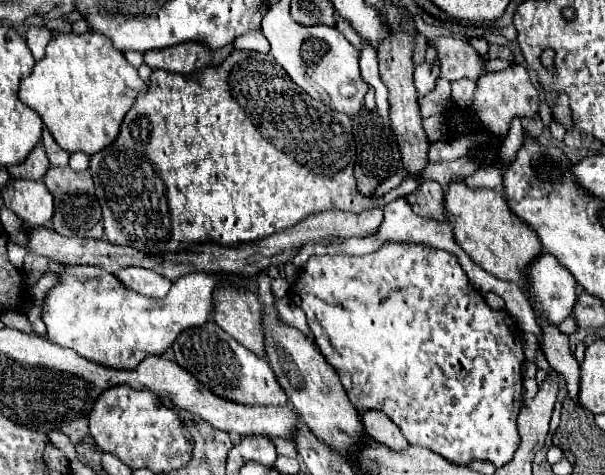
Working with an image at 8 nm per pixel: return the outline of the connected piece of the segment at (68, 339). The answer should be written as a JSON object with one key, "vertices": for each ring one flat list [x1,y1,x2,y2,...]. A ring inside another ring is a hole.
{"vertices":[[74,266,74,268,56,268,54,272,60,274,60,284,50,290,48,298,44,300,44,314,42,320,48,328,48,340,58,342,64,348,74,350,78,356,116,370,130,370,136,368,146,356,150,354,164,354,176,338,194,326,204,326,206,322,212,320,214,316,214,292,224,284,224,280,232,278,234,286,248,290,250,280,236,276,236,274,224,274,224,272,194,272,178,278,174,286,170,288,168,296,162,300,148,300,146,296,138,296,136,292,130,292,126,286,120,284,120,280,100,268,84,268,84,266]]}

